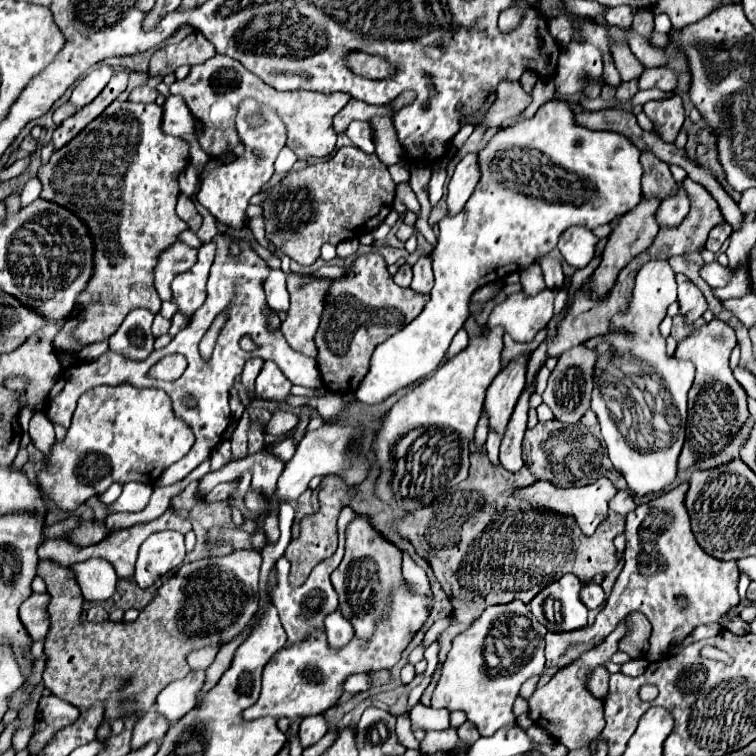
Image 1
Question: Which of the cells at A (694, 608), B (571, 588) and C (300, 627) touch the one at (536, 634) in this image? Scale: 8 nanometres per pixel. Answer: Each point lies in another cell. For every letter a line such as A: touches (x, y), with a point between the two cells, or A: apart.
A: touches (544, 653)
B: touches (537, 619)
C: apart

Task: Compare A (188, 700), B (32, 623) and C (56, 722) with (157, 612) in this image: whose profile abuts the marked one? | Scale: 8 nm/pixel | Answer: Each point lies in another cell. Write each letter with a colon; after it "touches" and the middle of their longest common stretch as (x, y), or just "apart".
A: touches (167, 685)
B: touches (48, 614)
C: touches (66, 701)

